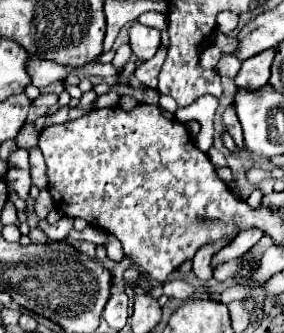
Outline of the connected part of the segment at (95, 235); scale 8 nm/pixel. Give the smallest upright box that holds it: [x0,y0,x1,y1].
[68,227,108,245]

